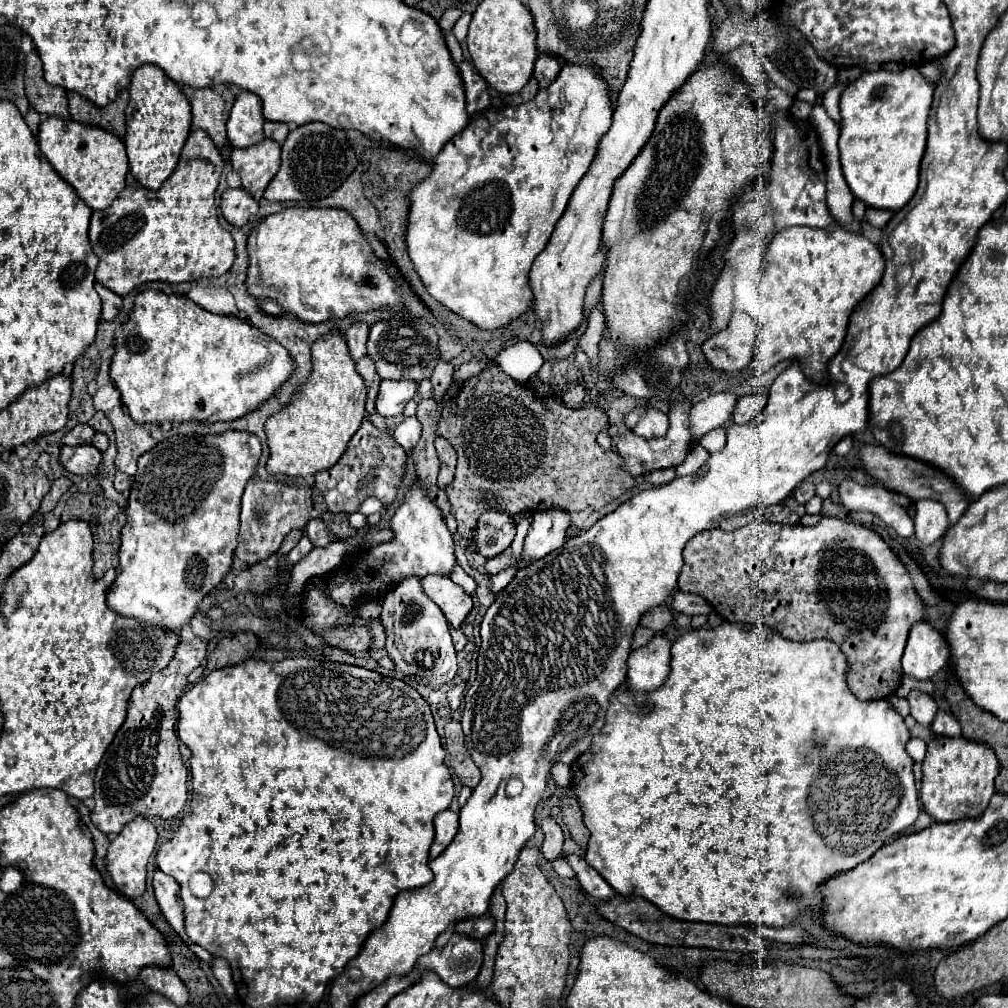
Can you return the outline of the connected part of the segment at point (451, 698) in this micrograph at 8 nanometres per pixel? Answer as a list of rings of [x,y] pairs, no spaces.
[[[462,682],[458,685],[454,685],[454,687],[446,693],[446,699],[448,699],[450,707],[454,707],[454,709],[460,707],[465,688],[466,682]]]

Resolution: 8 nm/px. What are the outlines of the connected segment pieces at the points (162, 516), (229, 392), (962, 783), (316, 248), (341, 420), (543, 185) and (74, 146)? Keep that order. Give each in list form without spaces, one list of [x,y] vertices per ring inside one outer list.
[[[246,431],[220,435],[178,435],[144,453],[132,477],[126,523],[122,527],[118,577],[108,593],[108,605],[124,615],[178,631],[196,615],[198,603],[216,589],[232,565],[238,543],[240,499],[246,481],[256,473],[260,439]]]
[[[154,289],[136,295],[130,319],[122,325],[122,333],[116,335],[110,363],[110,377],[120,391],[128,415],[136,423],[232,421],[254,411],[262,401],[274,395],[292,371],[294,361],[288,351],[248,321],[210,313],[188,297],[166,295]]]
[[[936,735],[928,743],[926,759],[922,761],[922,789],[920,799],[926,813],[930,813],[940,823],[950,823],[958,819],[980,817],[994,795],[994,779],[998,775],[996,753],[984,743],[968,741],[964,737],[940,737]]]
[[[288,207],[268,215],[248,235],[248,293],[254,299],[276,299],[282,311],[304,323],[322,323],[328,319],[346,317],[352,311],[372,311],[380,307],[404,309],[398,281],[386,273],[386,263],[378,259],[356,221],[344,209],[314,209]]]
[[[326,333],[312,343],[312,373],[308,381],[296,391],[294,401],[288,401],[278,413],[266,421],[266,437],[270,447],[270,457],[266,463],[268,473],[282,473],[288,477],[306,477],[318,471],[330,469],[346,451],[348,441],[358,431],[366,417],[366,387],[364,379],[356,373],[356,361],[348,353],[348,343],[342,333]]]
[[[562,65],[562,69],[560,69],[558,77],[554,79],[554,83],[546,91],[544,89],[538,91],[536,97],[532,101],[528,101],[528,103],[522,103],[518,107],[504,107],[504,109],[498,109],[498,111],[486,109],[482,113],[472,115],[470,121],[468,121],[468,125],[460,133],[456,133],[456,137],[452,137],[440,149],[440,153],[434,157],[434,161],[432,161],[432,173],[424,181],[420,181],[412,189],[412,193],[408,193],[408,201],[410,201],[408,227],[406,227],[408,257],[410,257],[416,273],[420,275],[424,287],[428,289],[428,293],[438,303],[442,303],[444,307],[448,307],[450,311],[454,311],[456,315],[460,315],[462,319],[466,319],[472,325],[476,325],[478,329],[486,329],[486,331],[502,329],[512,319],[524,315],[532,307],[532,303],[534,303],[532,289],[528,285],[530,267],[532,267],[536,255],[548,245],[550,235],[552,235],[558,219],[562,217],[572,191],[576,189],[578,181],[590,169],[590,165],[592,165],[592,161],[596,157],[596,149],[600,145],[600,137],[604,137],[604,133],[608,131],[610,123],[612,123],[612,107],[610,107],[608,87],[598,77],[598,69],[588,69],[588,67],[578,67],[578,65]]]
[[[46,117],[40,123],[38,145],[58,175],[74,187],[78,197],[88,203],[90,209],[106,209],[124,189],[128,159],[126,147],[116,135],[94,125],[76,123],[72,119],[66,121],[60,117]]]

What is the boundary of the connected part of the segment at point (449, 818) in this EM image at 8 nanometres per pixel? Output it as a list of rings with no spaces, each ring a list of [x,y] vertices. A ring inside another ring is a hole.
[[[452,809],[438,813],[438,817],[434,819],[434,827],[436,827],[436,837],[430,847],[430,859],[436,859],[454,839],[458,831],[458,813],[454,813]]]

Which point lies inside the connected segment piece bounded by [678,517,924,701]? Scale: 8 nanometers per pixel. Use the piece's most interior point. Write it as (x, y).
(837, 580)

